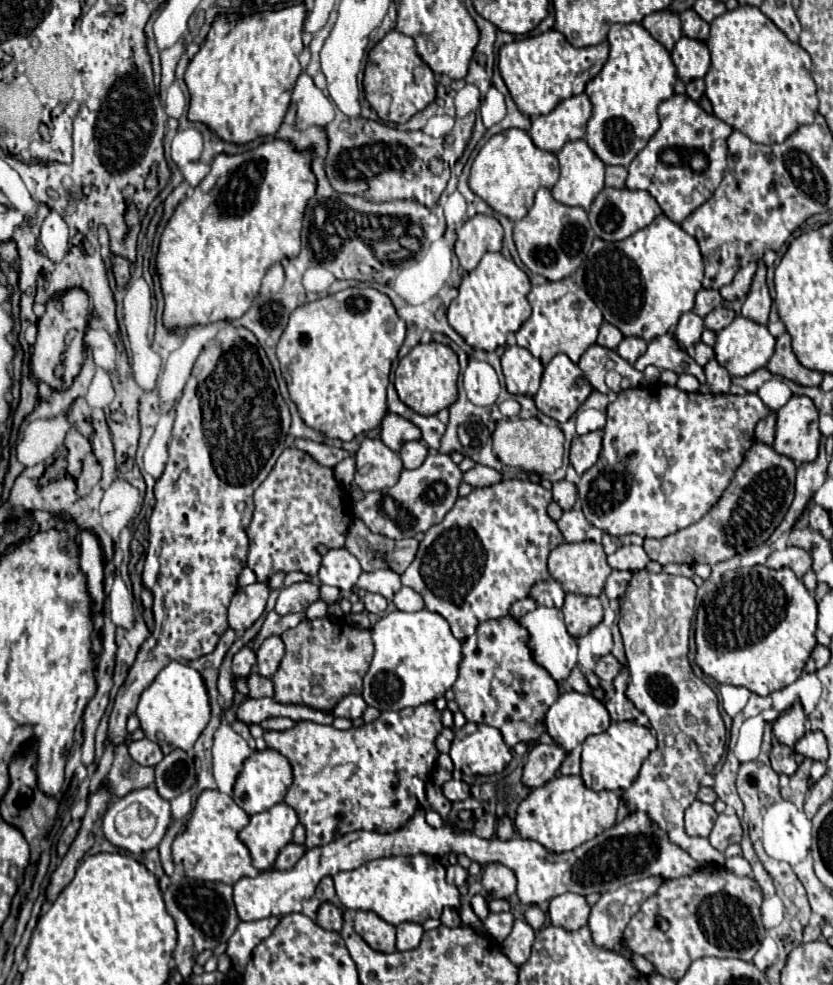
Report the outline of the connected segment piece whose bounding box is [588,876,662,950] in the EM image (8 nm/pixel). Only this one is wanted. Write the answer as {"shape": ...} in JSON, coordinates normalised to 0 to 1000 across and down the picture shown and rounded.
{"shape":[[[773,891],[766,895],[756,895],[737,906],[727,906],[711,920],[706,942],[711,944],[711,952],[723,962],[744,964],[744,950],[756,936],[756,932],[766,926],[768,918],[788,906],[792,899],[792,891]]]}

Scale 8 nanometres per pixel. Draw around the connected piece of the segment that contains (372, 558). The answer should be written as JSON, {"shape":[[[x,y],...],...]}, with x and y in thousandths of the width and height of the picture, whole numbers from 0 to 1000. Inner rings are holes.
{"shape":[[[425,528],[415,546],[415,556],[430,566],[437,581],[468,577],[475,583],[485,583],[499,564],[502,548],[466,548],[456,542],[447,542],[435,528]]]}

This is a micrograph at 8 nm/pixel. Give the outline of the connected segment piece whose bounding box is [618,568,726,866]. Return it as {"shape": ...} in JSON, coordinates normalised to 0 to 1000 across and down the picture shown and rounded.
{"shape":[[[776,577],[759,583],[759,589],[747,605],[744,613],[744,644],[752,658],[754,682],[756,692],[752,707],[754,711],[778,727],[780,737],[788,741],[790,759],[773,772],[768,788],[764,794],[749,804],[749,812],[754,814],[756,822],[773,822],[788,832],[804,853],[824,863],[840,879],[869,879],[872,869],[852,859],[850,851],[828,851],[821,845],[821,822],[836,812],[836,804],[840,800],[840,792],[857,782],[864,768],[872,759],[872,739],[867,727],[862,723],[862,709],[852,696],[848,696],[833,682],[826,672],[826,652],[828,652],[828,636],[833,627],[833,611],[836,611],[836,593],[831,587],[824,585],[807,585],[807,583],[783,583]]]}

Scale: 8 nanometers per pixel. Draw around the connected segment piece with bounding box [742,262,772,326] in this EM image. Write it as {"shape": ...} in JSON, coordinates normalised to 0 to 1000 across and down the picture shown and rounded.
{"shape":[[[912,266],[912,272],[910,272],[910,276],[905,280],[905,286],[903,286],[903,292],[898,296],[898,303],[891,309],[891,321],[896,321],[898,325],[905,325],[908,329],[922,331],[927,303],[922,298],[917,280],[920,280],[920,270],[917,270],[917,266]]]}

